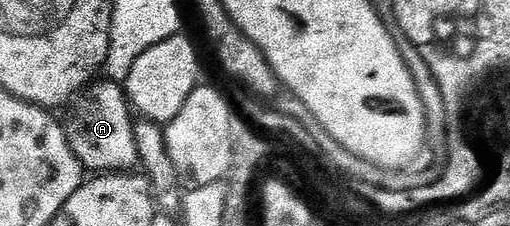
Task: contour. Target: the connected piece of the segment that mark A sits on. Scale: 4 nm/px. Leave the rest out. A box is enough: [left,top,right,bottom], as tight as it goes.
[66,81,138,173]

